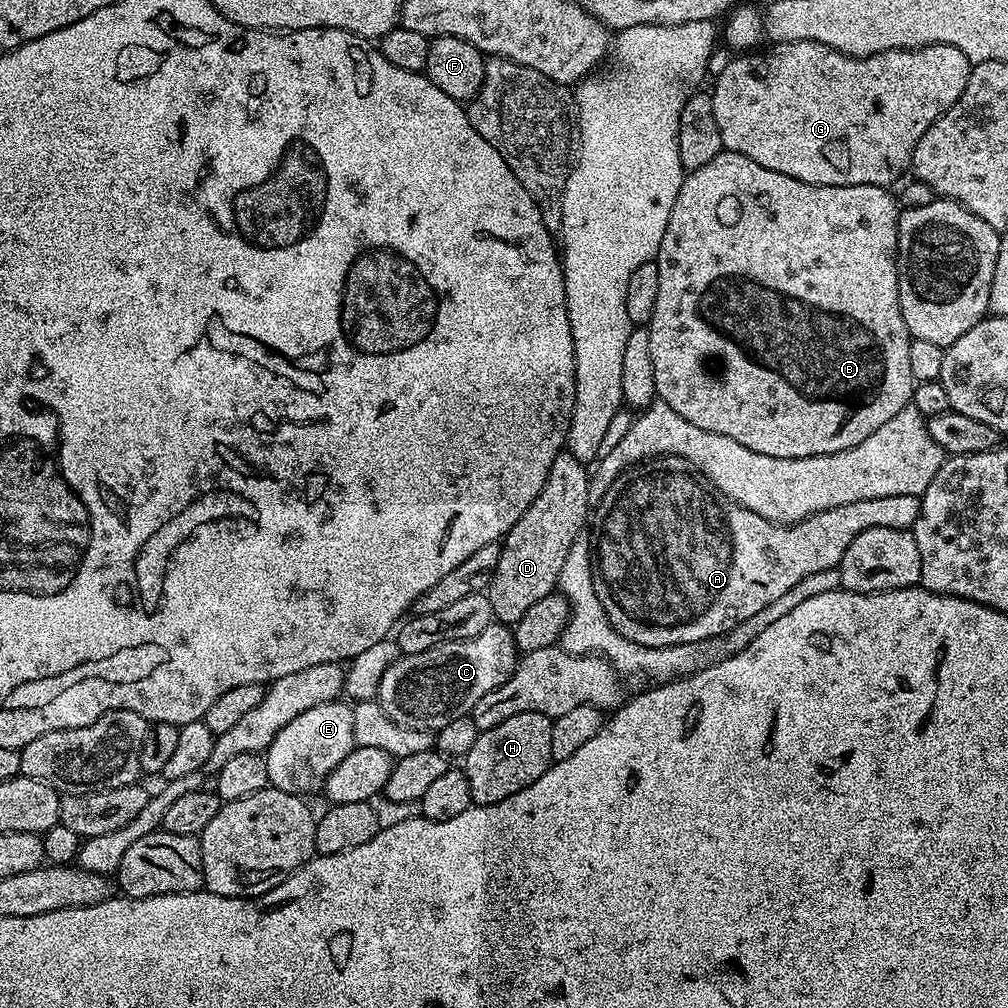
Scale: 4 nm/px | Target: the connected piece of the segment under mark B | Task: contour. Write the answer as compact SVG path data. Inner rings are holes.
M723 151L718 158L706 162L706 166L698 166L698 170L687 173L678 190L678 198L674 202L674 210L670 210L670 222L666 222L666 234L662 234L662 246L656 252L655 263L658 268L658 292L654 302L653 316L647 322L648 333L650 334L650 363L654 366L654 386L656 395L670 410L682 414L690 426L699 426L701 430L710 430L710 434L726 434L726 438L734 438L734 442L742 442L746 450L754 450L758 454L770 454L770 458L810 458L811 456L825 456L835 452L845 452L858 442L866 442L878 426L890 422L898 410L909 407L912 402L912 390L914 381L910 374L910 342L912 337L908 335L908 327L902 318L900 309L900 295L898 294L898 270L896 269L896 251L898 250L898 226L900 225L901 209L898 207L898 200L892 196L887 187L879 188L873 184L851 184L850 186L822 186L802 182L798 178L790 178L778 170L770 170L754 158L746 158L746 154Z

